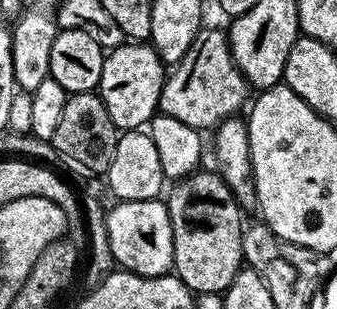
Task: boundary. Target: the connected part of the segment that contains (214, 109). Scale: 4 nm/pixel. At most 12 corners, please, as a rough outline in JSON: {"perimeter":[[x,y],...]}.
{"perimeter":[[226,30],[195,34],[162,114],[210,132],[248,102]]}

